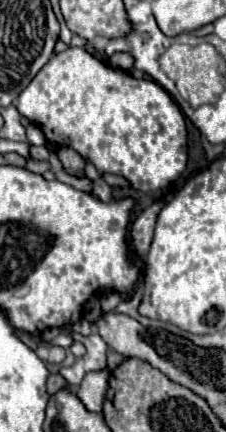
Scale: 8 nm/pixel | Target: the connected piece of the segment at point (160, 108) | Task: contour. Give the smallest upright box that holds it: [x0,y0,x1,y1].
[17,47,187,191]

